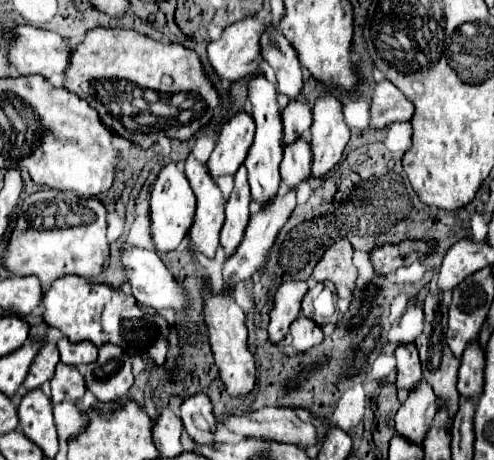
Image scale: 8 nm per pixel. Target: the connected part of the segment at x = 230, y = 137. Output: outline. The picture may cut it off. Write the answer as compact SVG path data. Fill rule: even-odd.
M238 112L220 130L218 144L210 160L206 162L210 176L218 178L224 174L236 174L236 170L248 156L252 140L254 140L254 120L246 112Z

